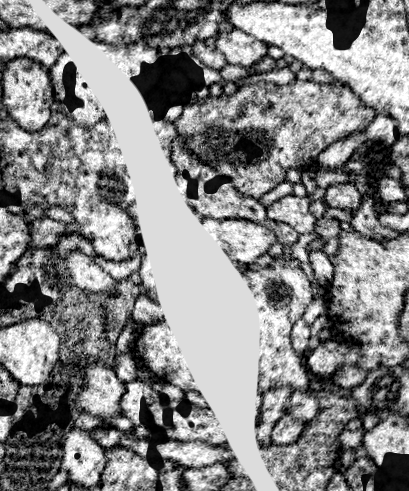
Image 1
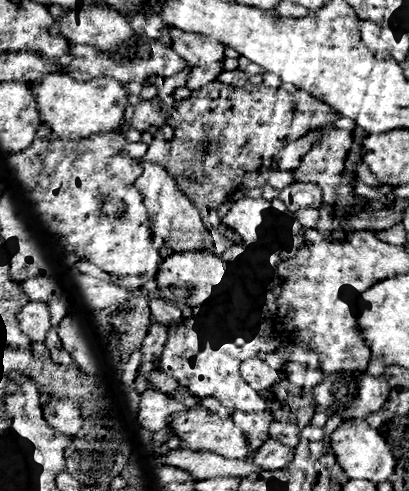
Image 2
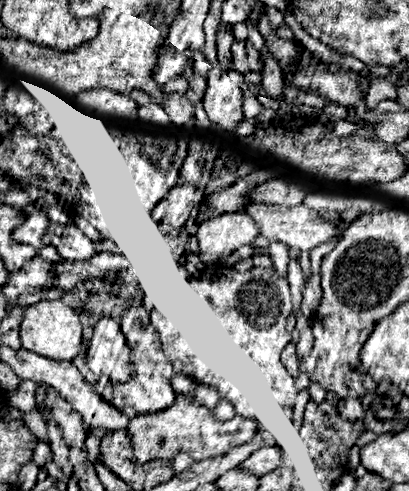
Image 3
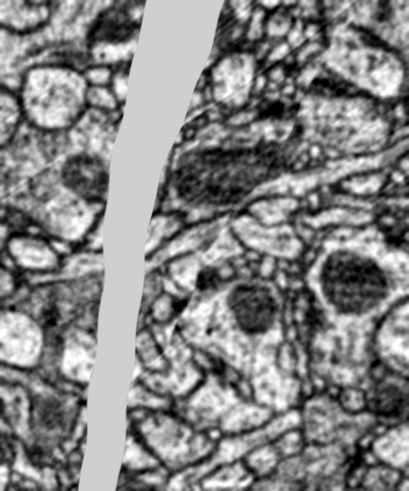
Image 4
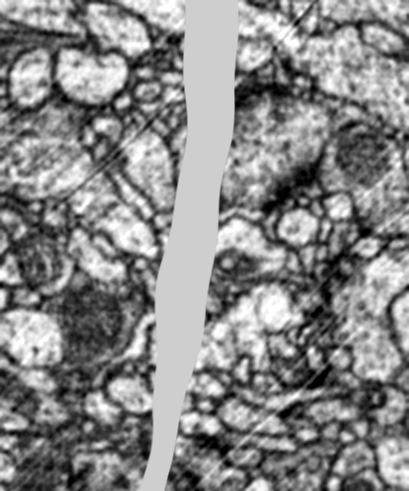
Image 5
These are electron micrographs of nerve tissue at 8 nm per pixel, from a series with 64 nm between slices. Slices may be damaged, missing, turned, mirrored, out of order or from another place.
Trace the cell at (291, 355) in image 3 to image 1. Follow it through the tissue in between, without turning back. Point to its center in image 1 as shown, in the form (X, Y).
(301, 334)

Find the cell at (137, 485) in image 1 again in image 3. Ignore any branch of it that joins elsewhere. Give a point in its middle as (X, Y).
(115, 453)

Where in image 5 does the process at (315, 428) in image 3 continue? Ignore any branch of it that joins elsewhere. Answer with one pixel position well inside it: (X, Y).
(300, 475)

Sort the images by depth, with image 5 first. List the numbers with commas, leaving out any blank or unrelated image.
5, 2, 1, 4, 3

